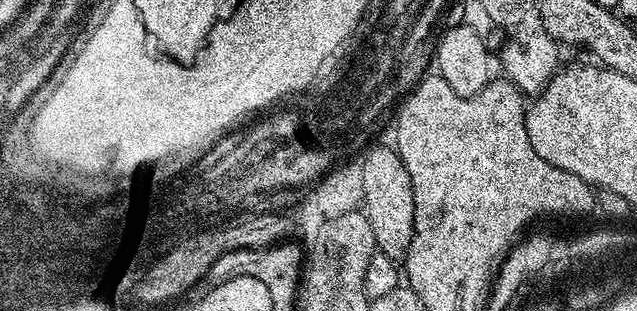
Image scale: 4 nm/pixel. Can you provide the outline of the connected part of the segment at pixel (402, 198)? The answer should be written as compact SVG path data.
M395 147L372 148L365 151L362 169L365 175L363 189L368 196L368 212L371 217L370 230L374 230L376 251L395 262L403 261L414 234L414 194L410 174L396 153Z

